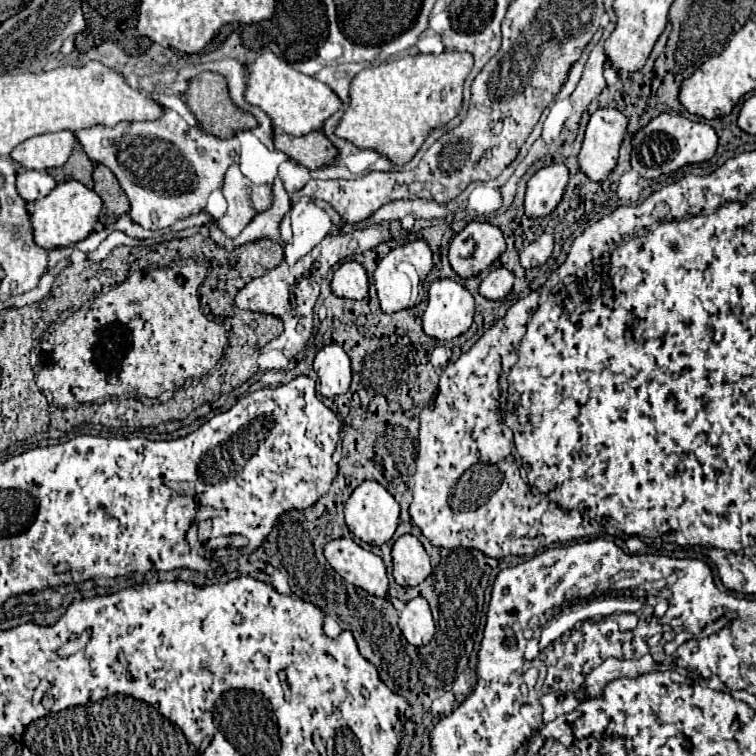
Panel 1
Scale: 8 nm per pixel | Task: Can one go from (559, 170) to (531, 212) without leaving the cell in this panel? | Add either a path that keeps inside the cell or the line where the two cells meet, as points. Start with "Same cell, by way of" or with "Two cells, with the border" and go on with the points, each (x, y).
Same cell, by way of (536, 206)

